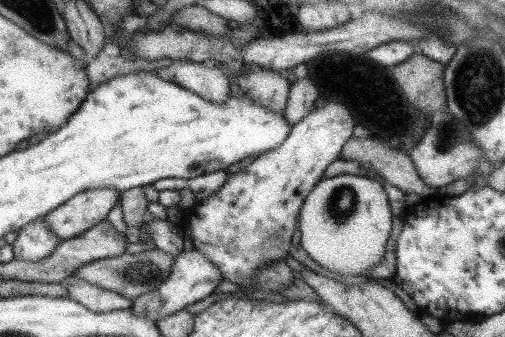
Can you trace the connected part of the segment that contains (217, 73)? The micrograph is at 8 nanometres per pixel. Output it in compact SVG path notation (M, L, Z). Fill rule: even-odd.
M174 61L157 72L160 78L179 84L212 103L224 103L230 95L230 79L218 66Z

